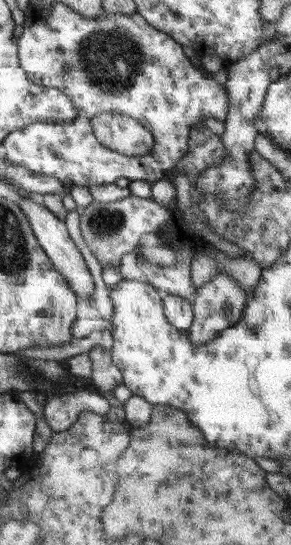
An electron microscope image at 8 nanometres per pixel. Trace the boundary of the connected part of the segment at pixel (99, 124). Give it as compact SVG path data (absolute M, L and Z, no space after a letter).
M100 113L92 119L92 128L101 145L127 157L147 155L156 143L152 130L128 115Z

